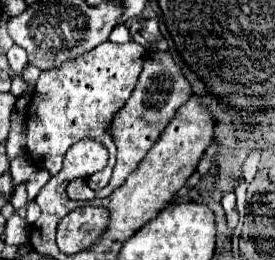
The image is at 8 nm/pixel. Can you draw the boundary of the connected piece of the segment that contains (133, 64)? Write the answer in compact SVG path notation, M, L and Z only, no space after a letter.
M104 41L100 47L94 47L80 57L64 61L52 71L44 71L36 81L32 101L26 107L26 153L34 167L56 175L62 169L62 159L68 147L80 139L90 137L108 147L110 159L100 173L94 173L88 179L88 187L92 191L106 187L116 161L116 143L110 133L110 123L134 91L146 57L148 51L134 41L124 45Z

